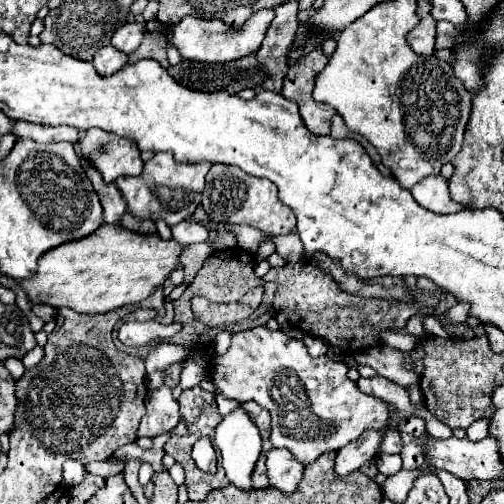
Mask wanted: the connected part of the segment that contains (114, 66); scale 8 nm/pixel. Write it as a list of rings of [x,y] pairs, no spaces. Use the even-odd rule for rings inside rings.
[[[105,46],[105,48],[99,48],[97,50],[97,54],[93,56],[93,62],[91,64],[95,66],[95,70],[101,76],[111,76],[119,68],[123,68],[125,62],[127,62],[127,54],[125,52],[119,52],[113,46]]]

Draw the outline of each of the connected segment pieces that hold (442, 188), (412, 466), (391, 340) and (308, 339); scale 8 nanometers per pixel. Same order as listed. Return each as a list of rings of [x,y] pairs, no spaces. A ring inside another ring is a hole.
[[[427,176],[411,188],[413,198],[419,206],[431,212],[459,212],[461,206],[449,198],[449,182],[441,176]]]
[[[417,442],[405,444],[401,450],[401,458],[403,458],[403,468],[405,470],[417,470],[417,466],[423,464],[423,450],[419,448]]]
[[[383,330],[383,332],[381,332],[381,342],[387,344],[387,346],[395,346],[395,348],[403,348],[405,352],[411,352],[411,350],[419,344],[419,338],[407,334],[407,332]]]
[[[303,334],[303,336],[301,336],[301,342],[305,344],[305,348],[309,350],[309,354],[311,354],[311,356],[323,356],[323,354],[327,354],[329,344],[327,344],[325,340],[319,340],[317,336]]]

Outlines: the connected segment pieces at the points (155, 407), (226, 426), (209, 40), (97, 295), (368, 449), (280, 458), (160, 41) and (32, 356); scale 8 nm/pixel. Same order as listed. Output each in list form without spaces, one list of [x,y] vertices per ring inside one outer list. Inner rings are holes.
[[[163,386],[147,394],[147,412],[141,418],[139,436],[155,438],[169,432],[179,422],[179,402],[173,398],[171,388]]]
[[[243,406],[235,408],[223,418],[223,422],[219,422],[219,426],[215,428],[213,446],[221,450],[223,468],[225,468],[229,482],[241,490],[251,490],[251,472],[261,454],[261,436],[259,436],[259,428],[253,424],[251,416],[245,412]]]
[[[274,8],[259,10],[255,12],[247,24],[241,30],[235,30],[221,20],[203,20],[203,18],[193,18],[185,16],[179,24],[171,28],[171,44],[179,50],[179,54],[187,60],[195,62],[205,62],[205,64],[221,64],[221,62],[231,62],[235,58],[243,58],[247,54],[255,54],[265,38],[265,32],[275,16]]]
[[[103,224],[87,238],[47,250],[39,258],[37,274],[27,280],[17,280],[17,286],[27,292],[31,304],[71,308],[81,314],[105,314],[145,300],[179,266],[181,248],[179,242],[161,240],[157,234],[141,236],[121,226],[115,228],[115,224]]]
[[[365,432],[359,440],[341,448],[335,458],[335,474],[349,476],[351,472],[359,470],[365,462],[375,458],[375,448],[379,448],[379,436],[375,432]]]
[[[273,448],[267,452],[267,478],[271,488],[291,494],[301,482],[301,476],[303,466],[285,448]]]
[[[147,32],[141,46],[129,54],[129,62],[135,64],[137,60],[143,60],[143,58],[153,58],[157,62],[161,62],[165,68],[169,66],[169,60],[167,60],[167,38],[163,32]]]
[[[35,346],[31,352],[27,352],[27,354],[21,358],[21,362],[25,364],[25,368],[33,368],[41,358],[43,358],[43,348],[41,348],[41,346]]]

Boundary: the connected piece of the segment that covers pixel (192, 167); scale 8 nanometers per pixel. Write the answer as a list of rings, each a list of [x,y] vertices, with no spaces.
[[[157,152],[149,162],[145,162],[145,168],[139,176],[121,176],[119,180],[115,180],[115,184],[135,220],[165,220],[167,226],[175,226],[187,216],[191,216],[193,210],[199,206],[201,192],[205,186],[205,174],[209,172],[209,168],[211,164],[175,164],[169,152]]]

